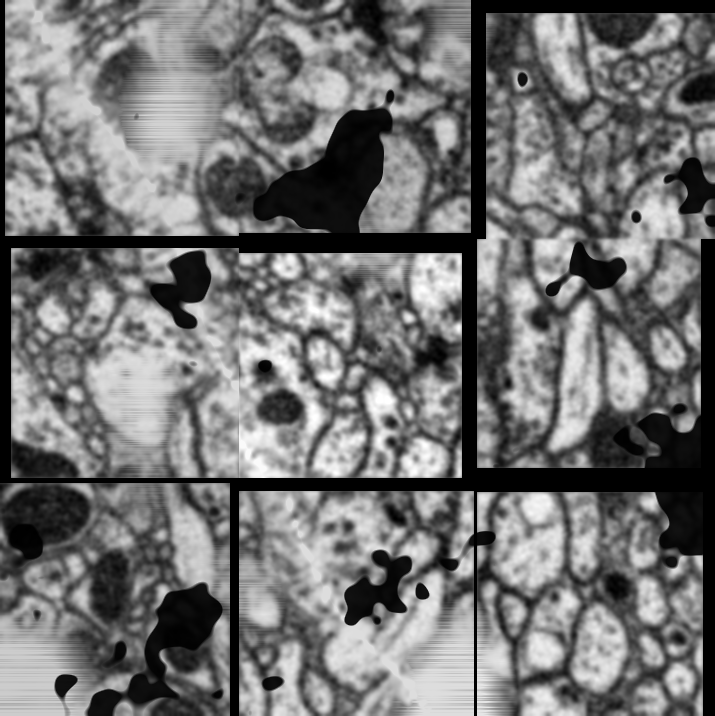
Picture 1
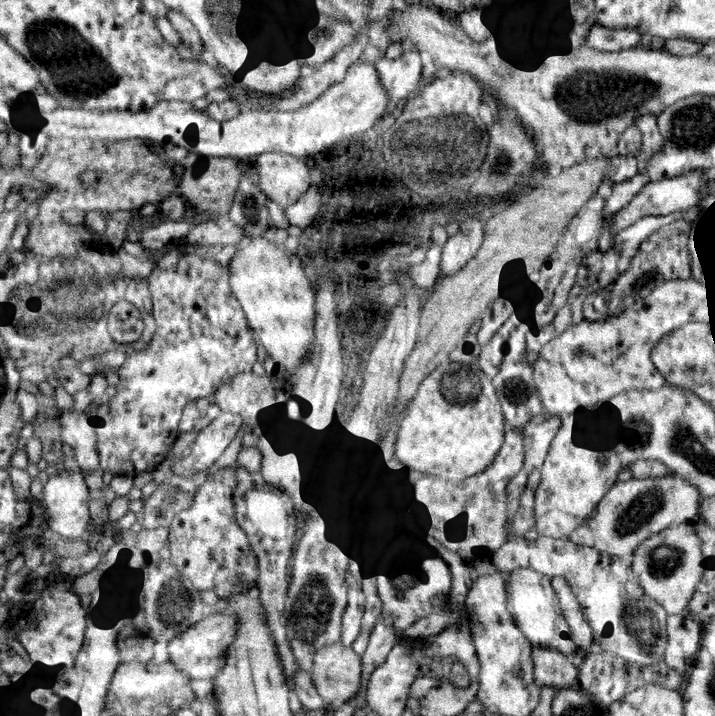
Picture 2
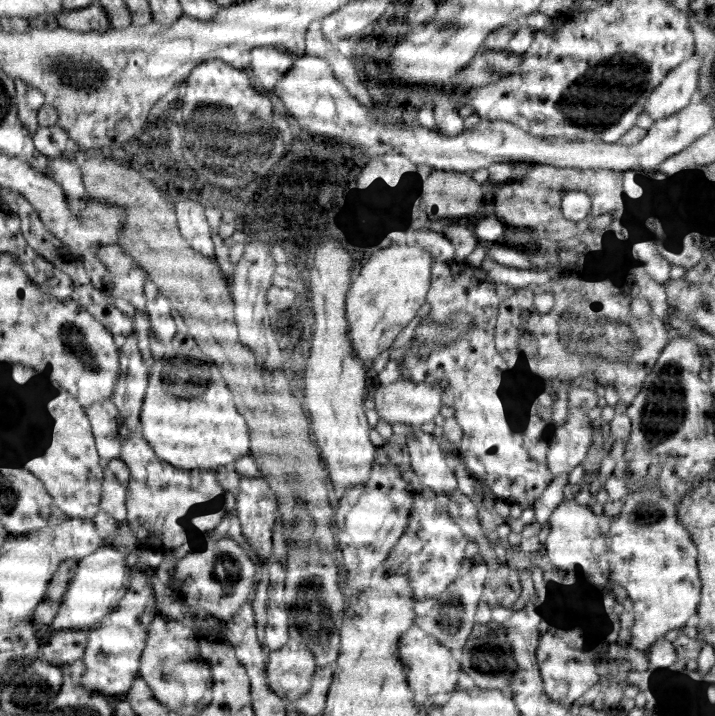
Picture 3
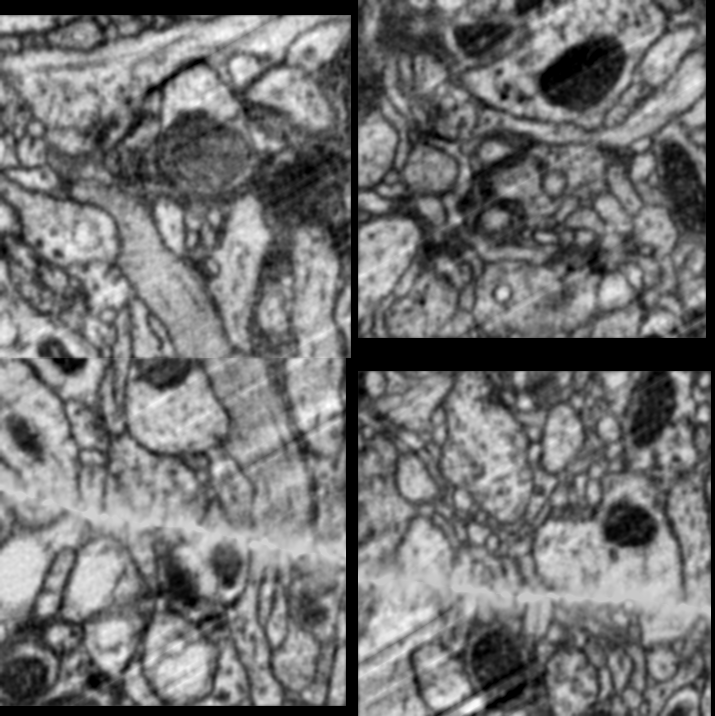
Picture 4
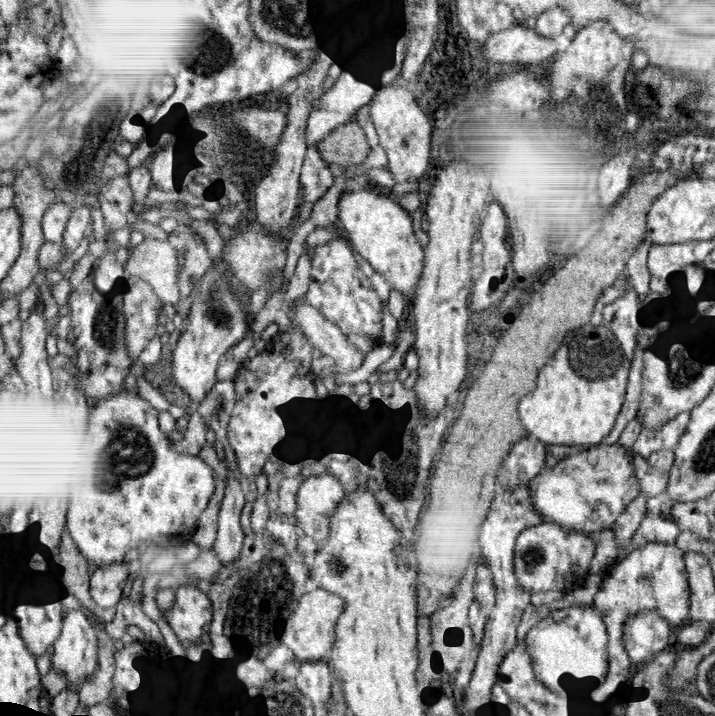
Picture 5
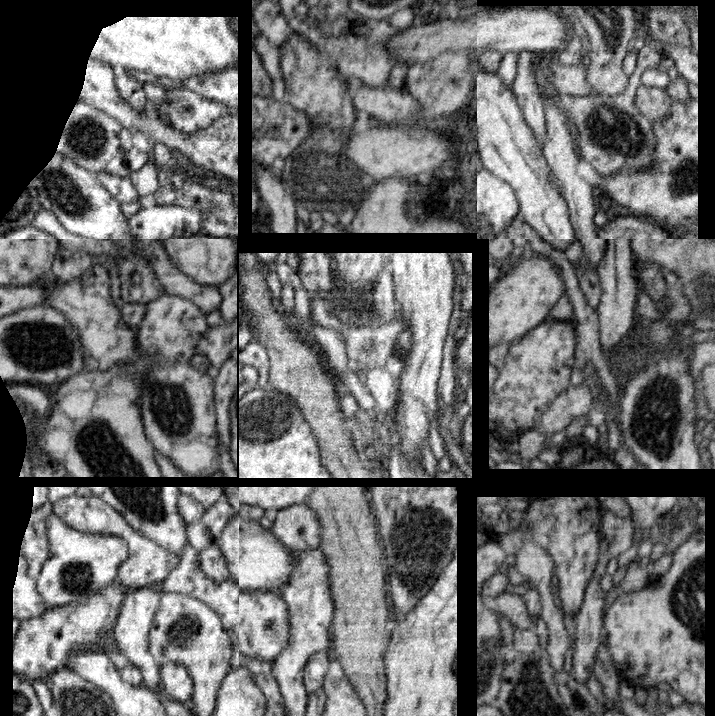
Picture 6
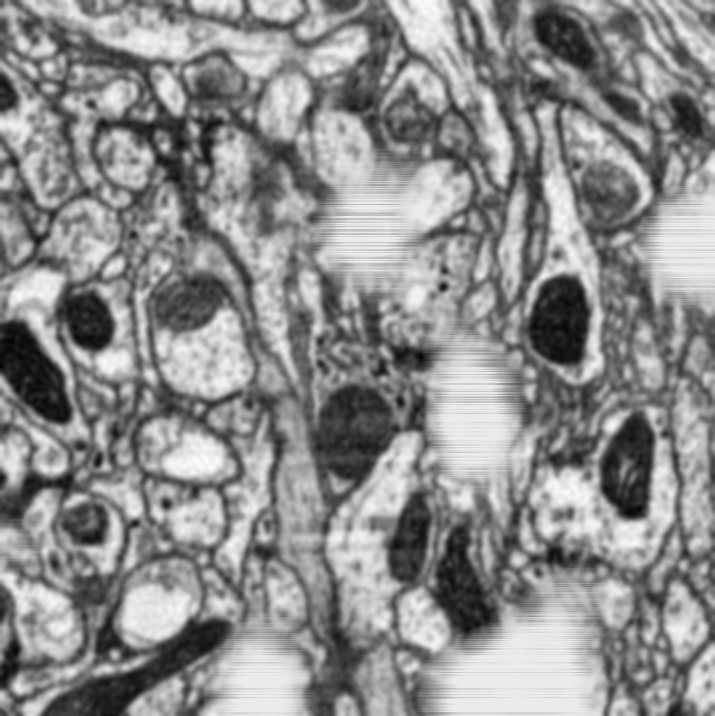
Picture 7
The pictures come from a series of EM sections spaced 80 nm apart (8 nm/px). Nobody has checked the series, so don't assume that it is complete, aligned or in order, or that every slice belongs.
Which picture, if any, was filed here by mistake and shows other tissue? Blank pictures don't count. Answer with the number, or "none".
1

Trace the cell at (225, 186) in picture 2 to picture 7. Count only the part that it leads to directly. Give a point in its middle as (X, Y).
(456, 136)

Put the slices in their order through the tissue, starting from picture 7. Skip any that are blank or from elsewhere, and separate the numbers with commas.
7, 6, 5, 4, 3, 2

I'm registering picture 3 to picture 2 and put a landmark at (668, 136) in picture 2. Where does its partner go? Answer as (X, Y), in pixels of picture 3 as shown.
(4, 108)

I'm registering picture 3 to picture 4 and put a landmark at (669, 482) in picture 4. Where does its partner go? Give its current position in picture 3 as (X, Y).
(684, 471)

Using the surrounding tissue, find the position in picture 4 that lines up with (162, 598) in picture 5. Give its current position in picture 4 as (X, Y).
(599, 665)

